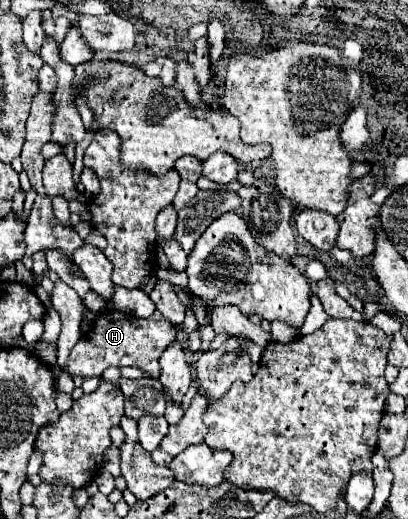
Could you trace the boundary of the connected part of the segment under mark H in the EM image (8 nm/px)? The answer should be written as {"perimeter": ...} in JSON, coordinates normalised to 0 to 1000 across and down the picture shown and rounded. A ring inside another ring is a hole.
{"perimeter":[[[262,595],[238,607],[233,626],[223,638],[203,645],[203,653],[189,657],[189,665],[174,672],[169,696],[150,715],[164,715],[174,723],[199,723],[208,726],[233,726],[233,719],[257,715],[262,707],[341,707],[346,715],[370,728],[387,730],[395,709],[390,688],[409,672],[414,661],[434,653],[434,630],[419,626],[390,599],[380,599],[365,615],[341,615],[316,603],[297,603],[287,595]]]}

